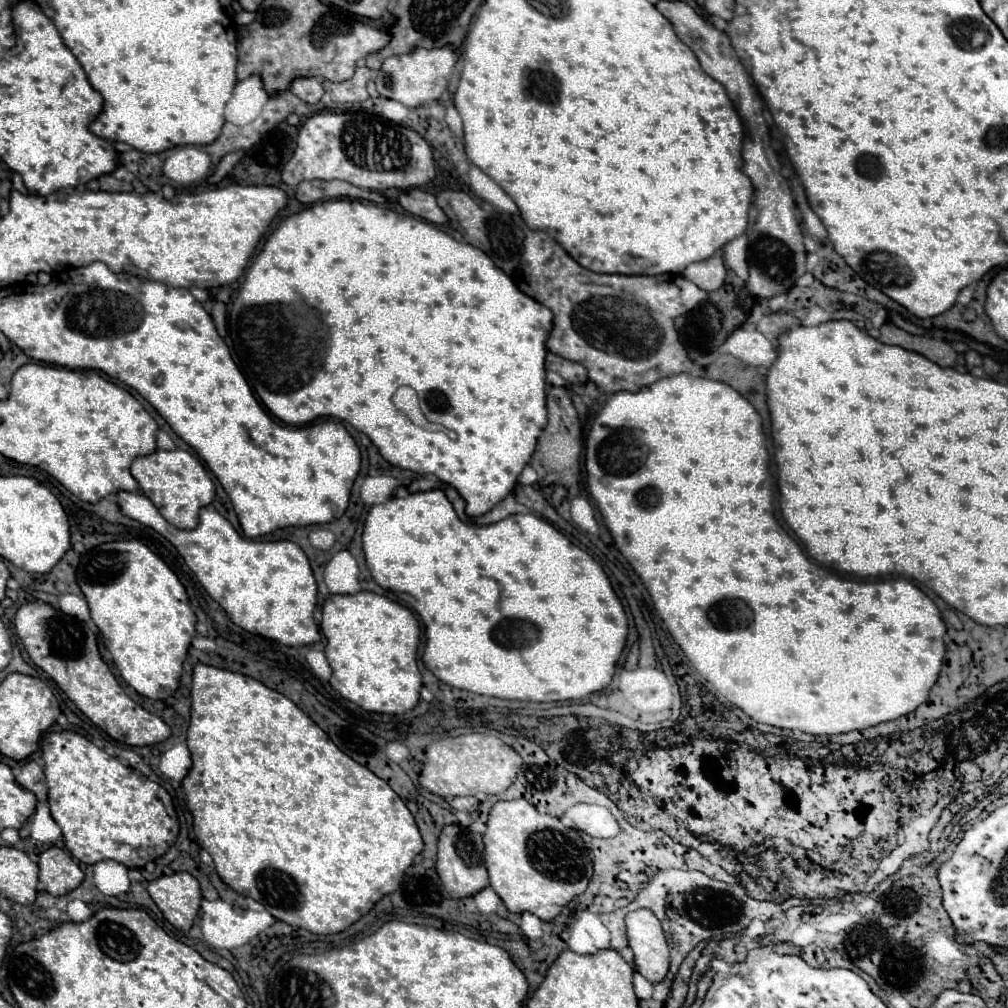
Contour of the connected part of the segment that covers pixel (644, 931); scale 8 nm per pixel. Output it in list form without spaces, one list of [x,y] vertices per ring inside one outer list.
[[[650,909],[626,915],[628,945],[634,951],[634,967],[650,983],[660,983],[668,973],[668,943],[658,917]]]

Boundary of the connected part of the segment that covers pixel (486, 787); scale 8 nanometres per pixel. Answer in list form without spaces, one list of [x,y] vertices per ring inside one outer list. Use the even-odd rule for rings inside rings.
[[[468,733],[458,737],[446,737],[426,747],[420,785],[440,797],[478,795],[478,793],[496,795],[496,793],[504,793],[512,785],[520,765],[522,765],[522,757],[494,735]]]

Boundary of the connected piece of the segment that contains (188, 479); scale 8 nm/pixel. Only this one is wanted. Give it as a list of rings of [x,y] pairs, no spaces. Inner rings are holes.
[[[154,451],[150,455],[138,457],[130,469],[132,477],[138,481],[144,495],[156,505],[166,521],[178,529],[194,529],[198,525],[198,511],[204,505],[210,505],[216,495],[214,481],[206,473],[204,465],[188,451]]]

